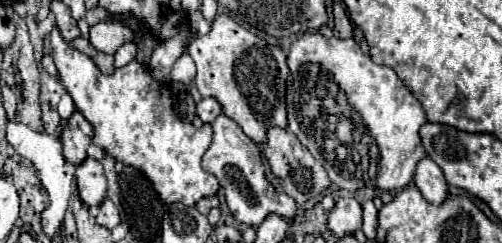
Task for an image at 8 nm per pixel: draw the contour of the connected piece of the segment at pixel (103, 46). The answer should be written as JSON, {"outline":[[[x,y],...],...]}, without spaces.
{"outline":[[[104,20],[90,26],[90,42],[100,52],[114,54],[122,44],[130,40],[132,40],[132,30],[122,22]]]}

